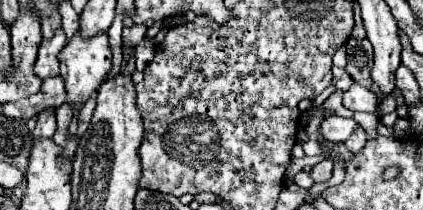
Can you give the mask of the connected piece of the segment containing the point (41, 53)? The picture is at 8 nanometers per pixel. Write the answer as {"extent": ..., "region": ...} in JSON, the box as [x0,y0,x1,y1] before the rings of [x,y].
{"extent":[34,26,66,78],"region":[[[62,26],[54,32],[52,38],[42,40],[40,50],[38,50],[38,60],[36,60],[36,66],[34,66],[34,72],[40,78],[50,78],[50,76],[56,76],[60,72],[58,52],[62,50],[64,44],[66,44],[66,34],[64,34]]]}

